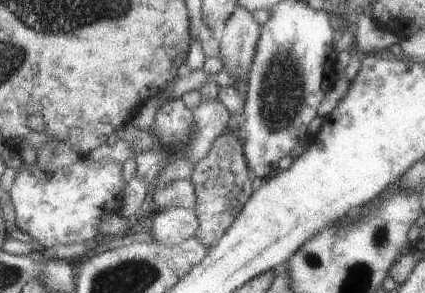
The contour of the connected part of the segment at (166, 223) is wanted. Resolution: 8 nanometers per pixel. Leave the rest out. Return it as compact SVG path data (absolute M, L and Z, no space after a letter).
M171 207L161 213L153 215L153 225L151 225L151 235L155 243L161 245L177 245L197 233L197 217L195 209L183 209L183 207Z

